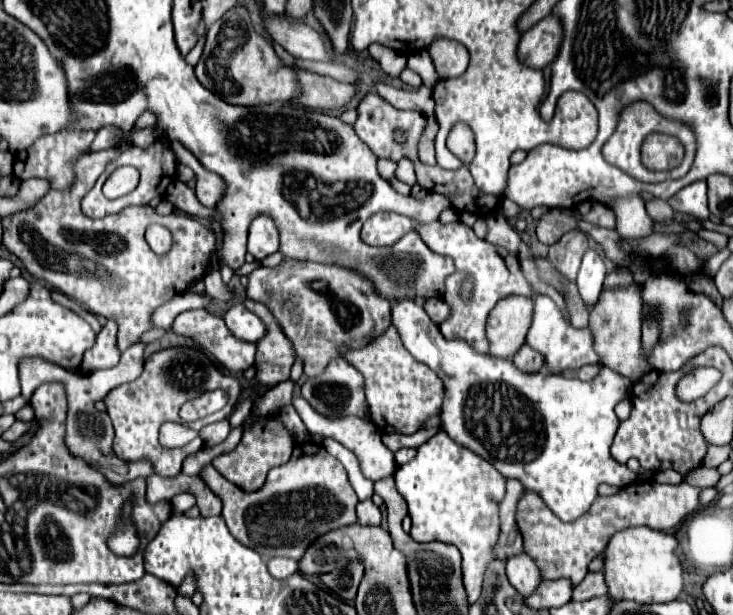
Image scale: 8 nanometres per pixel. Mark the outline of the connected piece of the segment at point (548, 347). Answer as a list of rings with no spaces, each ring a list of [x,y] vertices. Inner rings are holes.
[[[539,294],[535,298],[533,324],[531,324],[529,332],[527,332],[527,344],[545,356],[545,368],[547,368],[547,372],[557,374],[557,372],[567,370],[567,368],[579,370],[579,368],[583,368],[587,364],[601,362],[601,356],[595,352],[593,342],[595,342],[595,338],[593,338],[591,326],[575,328],[575,326],[571,326],[571,322],[563,316],[561,308],[549,296]]]

